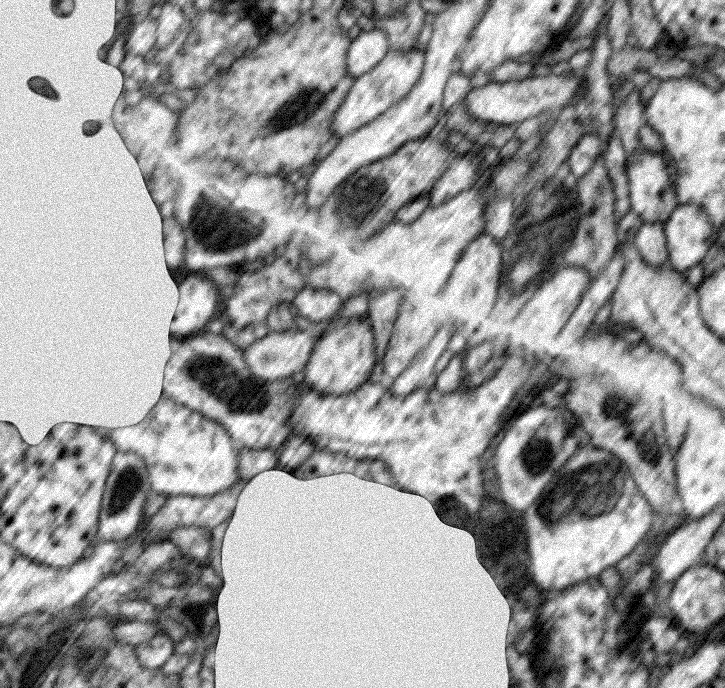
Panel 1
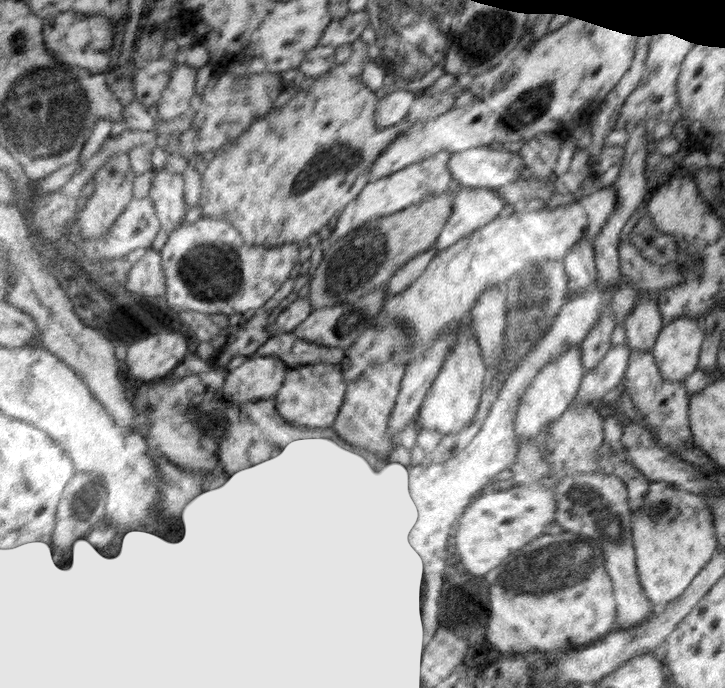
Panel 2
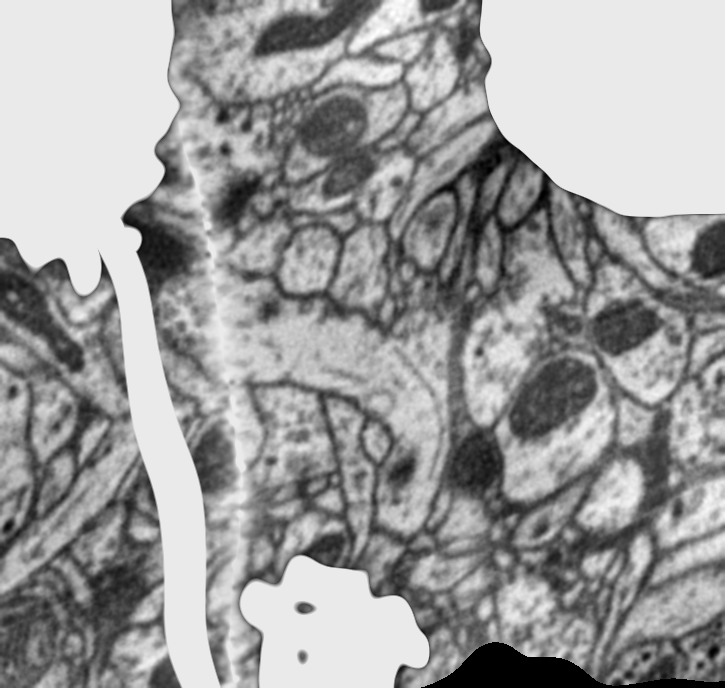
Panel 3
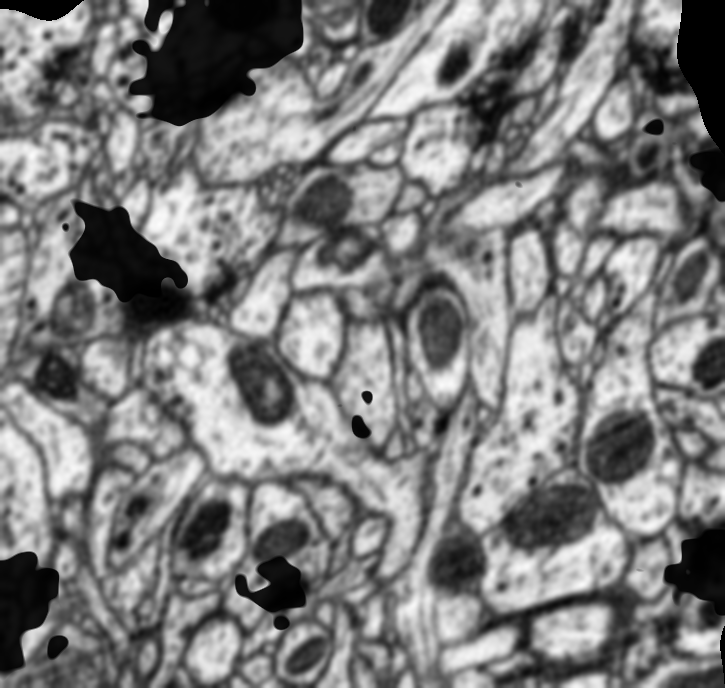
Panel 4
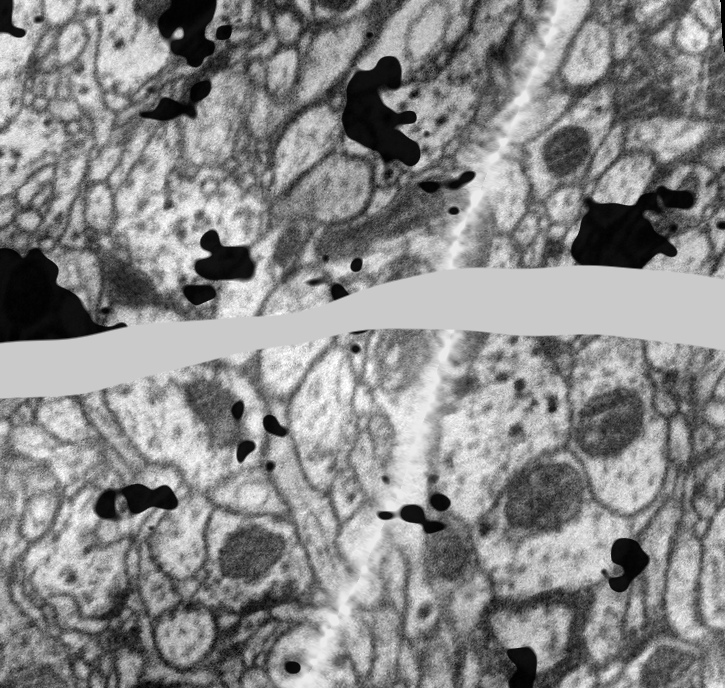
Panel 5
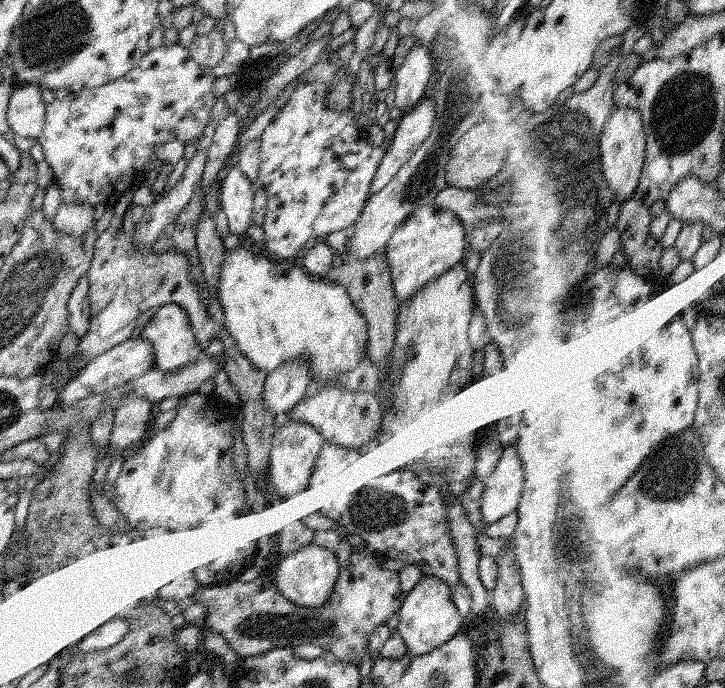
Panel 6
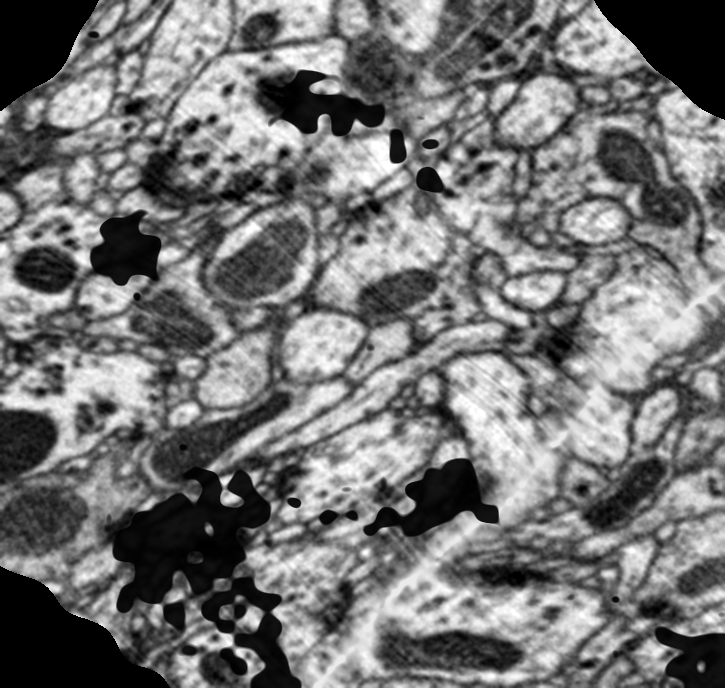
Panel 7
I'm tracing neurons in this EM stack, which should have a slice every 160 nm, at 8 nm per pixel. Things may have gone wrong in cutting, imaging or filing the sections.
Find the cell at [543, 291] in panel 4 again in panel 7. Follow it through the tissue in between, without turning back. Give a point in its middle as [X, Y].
[105, 292]

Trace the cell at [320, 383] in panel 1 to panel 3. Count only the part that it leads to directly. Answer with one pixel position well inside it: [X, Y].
[309, 262]

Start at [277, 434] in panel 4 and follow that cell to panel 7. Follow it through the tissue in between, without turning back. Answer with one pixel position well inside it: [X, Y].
[513, 448]

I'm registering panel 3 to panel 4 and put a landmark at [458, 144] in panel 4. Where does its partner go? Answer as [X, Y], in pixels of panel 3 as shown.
[455, 61]

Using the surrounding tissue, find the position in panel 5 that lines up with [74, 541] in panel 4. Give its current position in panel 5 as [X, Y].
[49, 556]

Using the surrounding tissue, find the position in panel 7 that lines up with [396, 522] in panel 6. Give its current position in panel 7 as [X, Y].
[491, 202]

